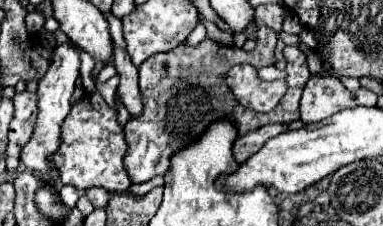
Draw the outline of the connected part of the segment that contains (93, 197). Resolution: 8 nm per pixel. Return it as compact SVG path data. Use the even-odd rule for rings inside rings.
M89 188L85 190L85 196L91 200L93 206L101 206L101 208L105 208L109 202L109 194L103 188Z

